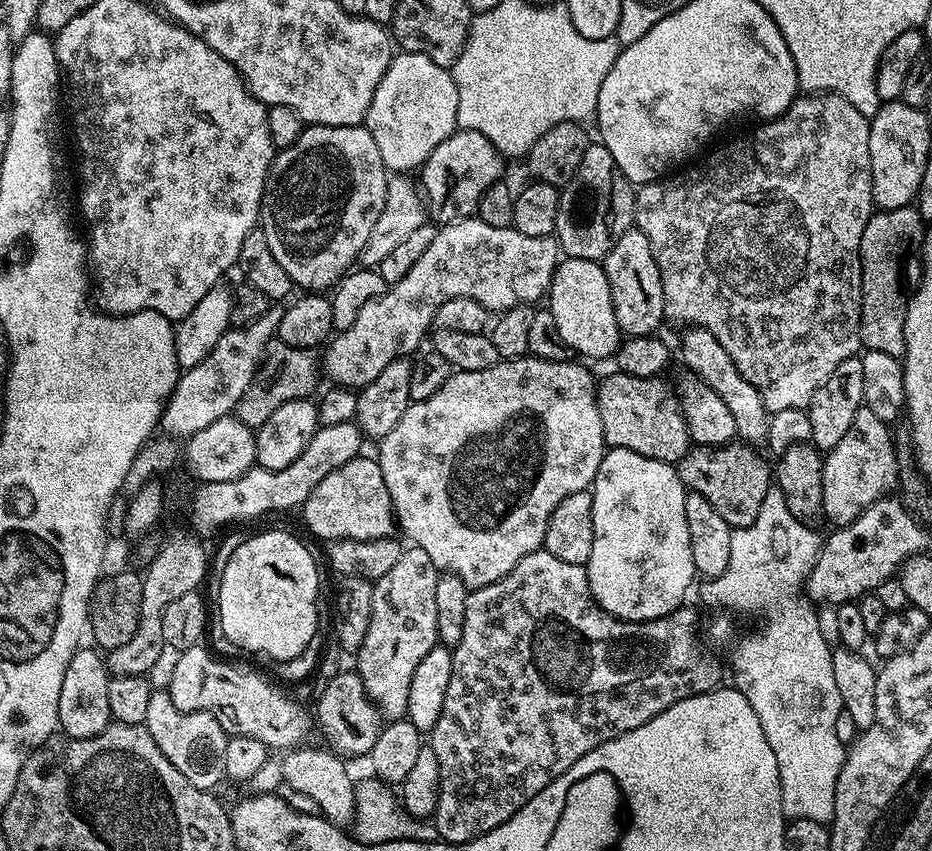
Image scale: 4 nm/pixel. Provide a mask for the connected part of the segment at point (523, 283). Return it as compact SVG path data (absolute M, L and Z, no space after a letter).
M478 218L455 219L452 223L445 223L437 231L434 242L430 242L426 254L414 262L406 278L391 285L382 298L366 302L350 330L336 332L331 337L330 343L323 349L324 356L322 352L323 375L325 372L332 379L331 383L341 388L365 388L382 374L382 370L386 370L386 366L390 366L390 362L411 357L417 351L415 348L423 342L424 335L425 340L429 335L428 327L433 327L436 311L442 302L450 302L450 298L474 298L474 302L492 314L505 312L518 304L535 305L549 295L552 276L561 259L560 245L552 236L527 236L513 227L486 226L486 222Z

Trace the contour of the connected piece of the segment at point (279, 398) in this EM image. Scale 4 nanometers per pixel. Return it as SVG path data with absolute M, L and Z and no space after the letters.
M276 342L269 347L266 359L261 363L256 378L251 386L242 394L236 403L235 417L247 428L257 429L278 410L278 406L286 406L286 402L307 400L316 388L316 372L318 376L318 356L311 348L295 348Z

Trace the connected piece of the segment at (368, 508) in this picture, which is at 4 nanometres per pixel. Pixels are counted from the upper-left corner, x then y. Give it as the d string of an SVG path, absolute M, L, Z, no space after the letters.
M367 454L355 456L346 466L338 466L314 490L306 502L302 505L304 520L308 523L308 528L323 542L334 540L373 540L374 538L386 538L392 536L397 531L396 513L392 510L390 502L390 490L386 490L386 478L382 478L379 459L372 460Z

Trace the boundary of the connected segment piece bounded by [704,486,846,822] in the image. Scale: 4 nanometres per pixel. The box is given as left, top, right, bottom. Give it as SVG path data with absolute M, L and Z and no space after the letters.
M769 487L766 498L762 498L758 518L754 518L750 526L733 531L730 562L726 562L726 570L721 576L705 583L708 585L704 592L709 602L717 604L720 610L729 613L764 612L764 625L760 632L746 637L732 656L732 668L736 671L734 687L743 694L746 702L750 702L750 706L754 706L754 714L758 714L758 722L762 722L762 734L766 734L766 742L770 742L770 750L774 750L778 758L785 817L828 822L834 814L834 790L838 786L838 774L846 755L846 745L838 740L835 729L842 705L838 682L834 682L832 648L820 629L820 620L815 612L817 609L805 599L801 588L820 553L820 534L817 529L798 522L798 518L790 514L790 506L786 506L786 498L782 498L780 488Z

